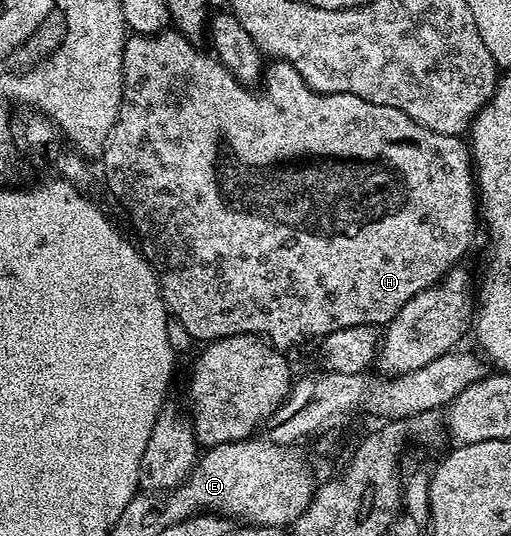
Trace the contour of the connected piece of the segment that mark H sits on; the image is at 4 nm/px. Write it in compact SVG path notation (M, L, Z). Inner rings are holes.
M164 29L154 35L132 34L123 45L123 96L119 115L101 152L107 187L119 198L140 235L138 246L159 276L168 312L193 338L214 341L226 335L258 335L268 340L276 351L287 353L302 341L303 335L322 337L353 325L386 325L405 301L439 282L462 260L459 258L475 239L481 204L477 198L471 149L460 136L434 131L413 121L401 109L365 101L360 95L314 91L293 65L282 61L272 62L272 67L270 64L266 68L261 80L263 92L255 96L251 92L254 90L239 83L214 54L204 51L174 29ZM218 255L223 258L220 263L215 260Z

